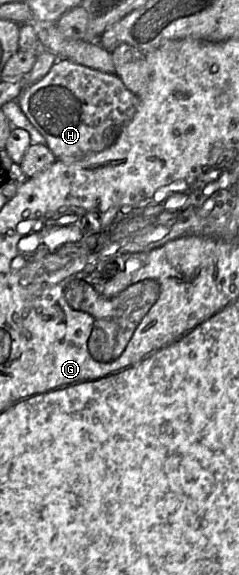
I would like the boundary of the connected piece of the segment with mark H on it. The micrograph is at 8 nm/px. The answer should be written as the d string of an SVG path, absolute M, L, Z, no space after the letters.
M58 59L38 82L26 87L16 100L35 129L45 138L46 146L57 160L83 159L111 146L124 127L133 119L139 98L116 74L109 74L81 64Z

